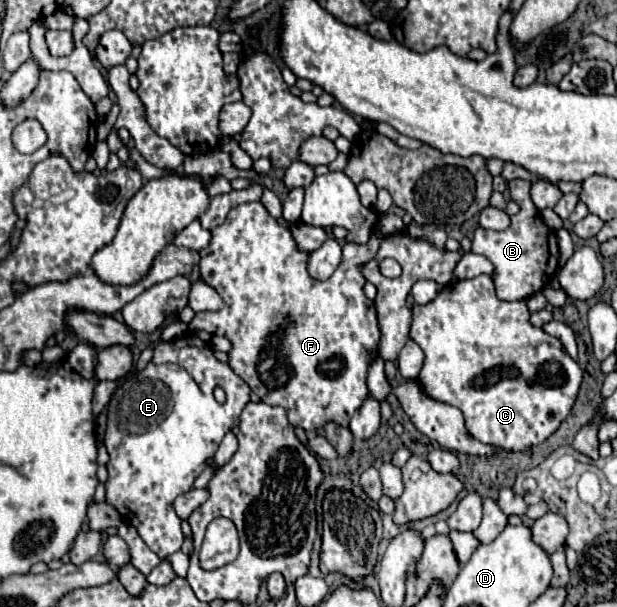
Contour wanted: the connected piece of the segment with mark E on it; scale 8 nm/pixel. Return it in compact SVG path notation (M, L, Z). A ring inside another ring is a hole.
M196 332L174 338L170 346L168 342L158 348L154 346L150 364L112 394L104 436L110 456L106 502L120 512L124 522L138 530L146 546L160 558L180 550L184 540L180 530L182 520L172 508L174 498L192 488L196 476L206 468L206 460L218 450L224 434L238 424L240 412L248 402L248 384L228 364L218 362L210 344L200 340ZM186 386L200 386L200 390ZM214 386L222 386L226 404L214 400Z

